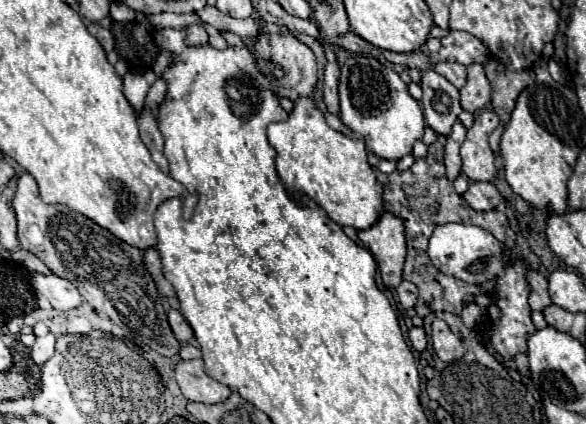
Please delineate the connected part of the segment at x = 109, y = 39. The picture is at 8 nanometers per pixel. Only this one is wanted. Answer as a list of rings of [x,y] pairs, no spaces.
[[[86,21],[86,27],[88,27],[90,35],[94,35],[94,37],[102,43],[102,47],[104,47],[106,51],[112,51],[112,49],[114,49],[114,35],[110,33],[110,29],[104,29],[102,25],[92,23],[92,21]]]

